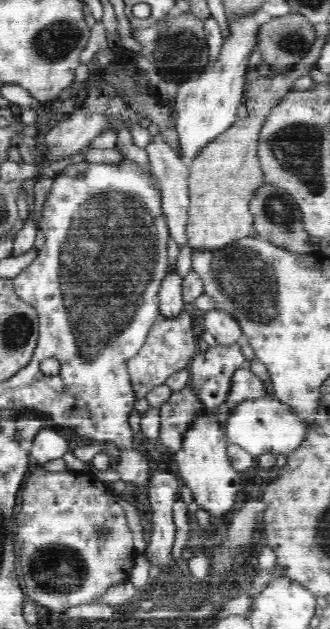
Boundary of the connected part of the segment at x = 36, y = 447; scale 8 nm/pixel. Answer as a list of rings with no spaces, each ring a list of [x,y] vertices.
[[[47,424],[34,435],[28,449],[38,464],[45,464],[49,460],[62,457],[68,452],[68,445],[66,439]]]

